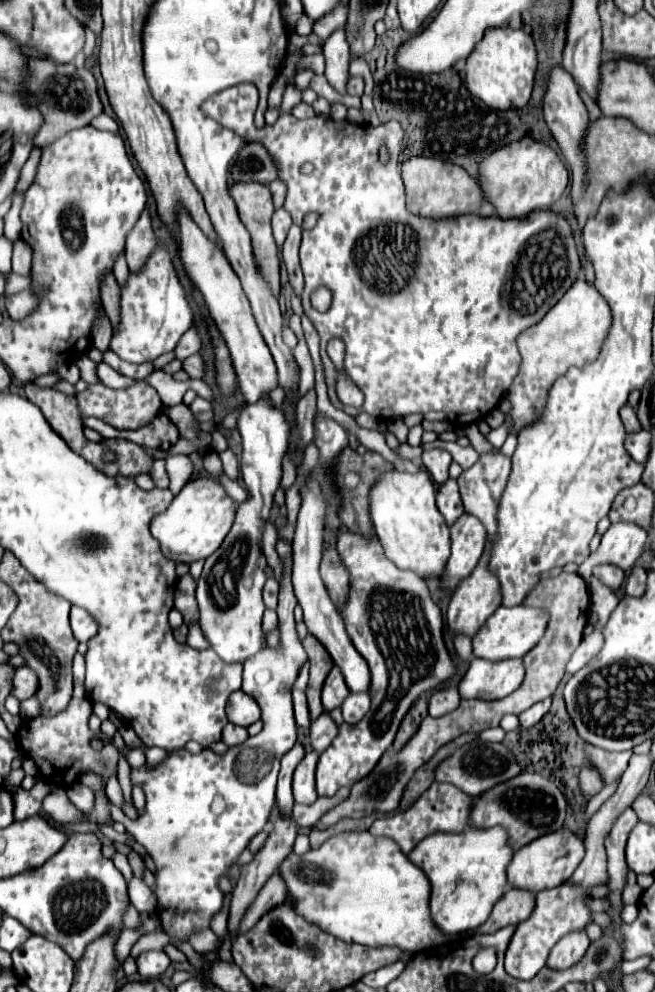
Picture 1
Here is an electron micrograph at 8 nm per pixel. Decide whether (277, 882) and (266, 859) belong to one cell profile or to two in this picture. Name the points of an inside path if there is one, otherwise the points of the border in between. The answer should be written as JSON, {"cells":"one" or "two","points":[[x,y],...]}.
{"cells":"two","points":[[243,928],[244,917],[248,915],[253,902],[256,902],[261,888],[278,871]]}

